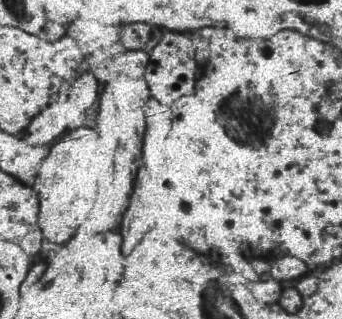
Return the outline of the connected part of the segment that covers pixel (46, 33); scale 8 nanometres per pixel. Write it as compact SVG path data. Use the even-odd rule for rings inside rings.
M47 20L47 24L45 24L45 28L43 28L43 32L39 34L43 40L49 40L49 42L53 42L53 40L59 40L63 34L67 32L67 28L63 26L63 24L59 24L59 22L53 22L53 20Z

